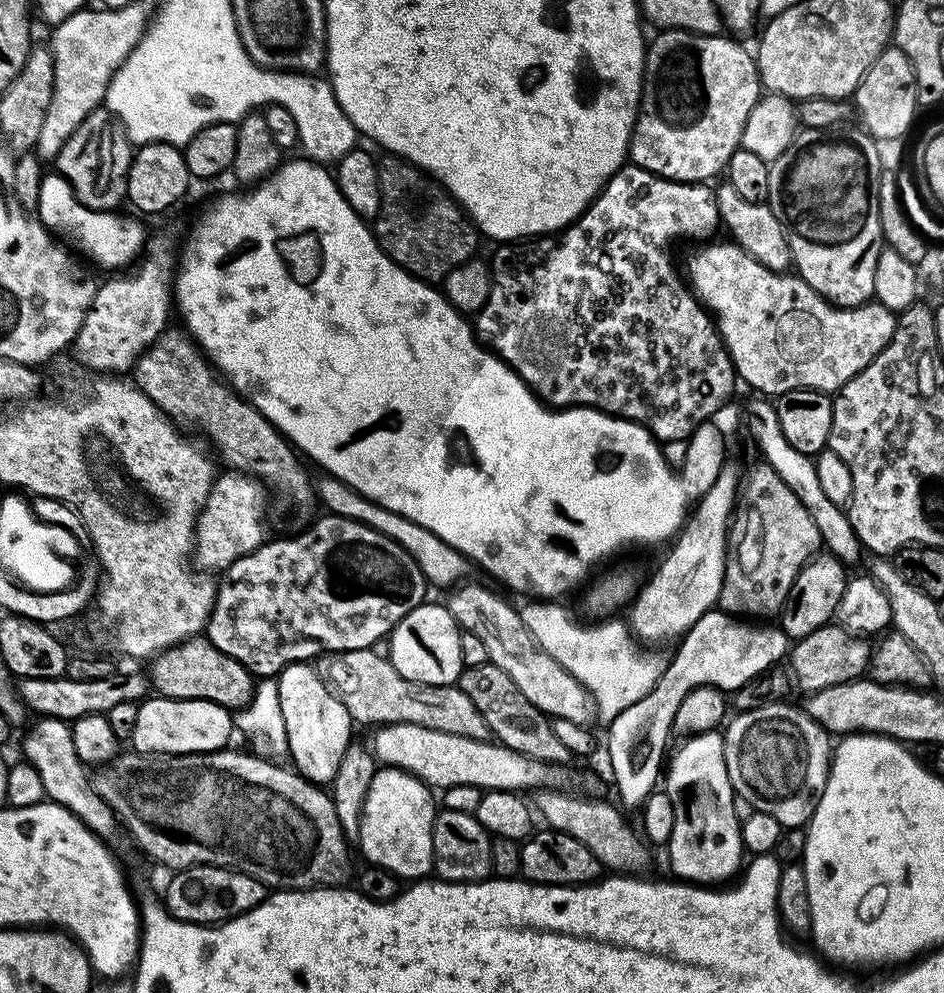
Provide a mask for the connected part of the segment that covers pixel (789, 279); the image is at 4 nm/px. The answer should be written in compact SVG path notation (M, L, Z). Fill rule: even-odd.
M708 242L703 245L704 248L697 256L692 256L688 260L688 276L686 272L686 280L690 285L693 293L698 297L701 304L708 309L709 313L714 317L714 323L720 333L720 339L724 341L724 347L728 349L728 356L732 359L732 365L736 367L737 377L741 381L744 380L752 388L757 388L757 393L763 394L768 398L781 396L784 392L789 392L795 388L812 388L815 392L827 392L835 394L840 391L842 386L846 386L846 382L850 382L850 378L857 376L866 366L870 366L870 362L877 354L883 350L890 342L890 338L896 329L897 313L890 311L886 306L882 306L879 302L869 302L860 304L856 308L837 308L835 304L827 301L820 296L815 290L801 280L799 275L785 274L784 272L771 272L766 266L762 266L753 256L744 251L739 244L735 242L727 242L728 244L712 244L716 242Z

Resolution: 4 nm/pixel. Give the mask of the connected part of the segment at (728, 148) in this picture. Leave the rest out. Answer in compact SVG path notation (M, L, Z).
M664 30L659 33L661 36L651 37L650 43L646 48L644 57L644 86L640 97L640 106L635 124L632 125L632 138L630 141L630 160L640 168L650 170L655 176L661 176L667 180L680 180L684 184L695 184L697 182L711 181L711 176L716 176L725 171L728 166L730 154L740 147L740 139L744 133L746 122L750 118L750 110L762 99L762 85L760 82L760 73L756 67L756 61L753 53L748 52L731 35L717 34L714 36L705 36L687 30Z

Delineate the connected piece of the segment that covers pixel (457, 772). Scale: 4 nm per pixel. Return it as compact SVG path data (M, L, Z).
M413 723L383 725L375 732L370 748L379 763L411 772L436 790L454 785L476 785L483 790L521 791L528 786L538 788L556 784L555 771L549 765L533 761L498 742L434 731Z

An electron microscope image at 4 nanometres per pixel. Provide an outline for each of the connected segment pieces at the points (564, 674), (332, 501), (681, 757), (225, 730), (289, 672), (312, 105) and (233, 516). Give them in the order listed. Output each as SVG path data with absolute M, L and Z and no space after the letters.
M460 582L451 589L446 607L465 633L476 636L484 647L487 659L506 670L526 698L539 712L549 718L565 720L570 724L586 724L597 719L596 704L591 694L580 684L578 678L564 669L558 661L540 648L532 637L519 611L511 608L502 597L480 584Z
M324 474L321 477L321 480L319 477L316 484L316 495L319 503L325 504L328 507L325 509L331 515L348 517L351 520L362 522L366 526L386 534L386 538L398 542L398 546L402 546L402 550L406 550L406 554L410 554L410 558L414 558L414 562L418 562L418 566L424 571L424 577L428 580L429 585L448 584L447 586L452 586L461 578L467 577L464 575L467 574L468 568L470 569L468 557L461 554L456 548L451 548L446 541L438 538L438 534L418 526L418 522L407 520L404 516L386 510L373 500L367 500L361 492L356 492L348 484L343 484L337 476Z
M709 730L689 735L683 742L685 744L676 753L673 751L667 757L666 767L662 772L662 790L668 795L668 803L673 810L666 845L668 864L673 872L671 875L681 881L695 882L700 886L708 886L713 882L728 882L741 871L742 861L746 856L744 851L746 836L742 831L741 813L736 813L738 797L732 790L730 774L726 770L724 738L719 731Z
M147 697L138 707L132 725L130 742L137 752L150 753L196 753L221 751L225 749L231 734L234 734L233 715L229 709L208 699L174 700L168 697Z
M308 662L288 665L275 681L276 696L280 699L278 710L285 720L285 730L288 732L287 751L290 757L292 756L291 763L301 776L313 782L328 782L333 779L333 762L339 761L345 749L345 745L340 744L340 739L344 736L343 730L332 729L328 724L348 724L350 719L341 697L329 687L323 675L320 677L311 668L312 666Z
M266 72L263 84L252 92L252 100L256 104L281 104L292 115L296 123L296 132L300 135L300 144L308 148L307 155L317 162L335 162L349 150L357 147L358 133L352 119L342 110L332 93L332 85L327 79L312 80L308 74L292 74L283 76L280 72Z
M235 470L221 471L212 484L210 494L204 503L204 509L200 511L200 516L196 519L195 563L204 570L213 570L212 568L223 570L231 566L238 558L249 556L253 550L265 543L264 507L267 506L268 500L270 501L269 493L255 476Z

